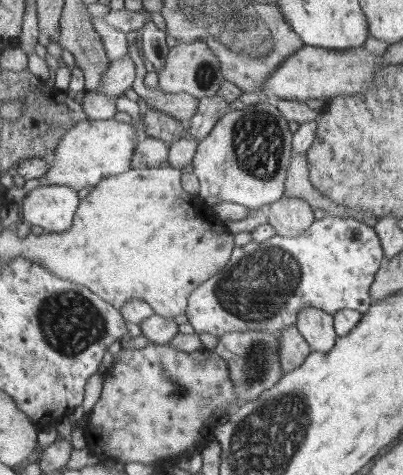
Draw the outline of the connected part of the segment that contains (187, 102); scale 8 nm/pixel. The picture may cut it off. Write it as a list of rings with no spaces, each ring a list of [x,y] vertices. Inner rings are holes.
[[[134,43],[128,46],[127,56],[132,57],[132,61],[136,65],[136,79],[134,79],[131,87],[132,96],[142,98],[156,111],[164,111],[164,113],[184,122],[190,121],[194,114],[198,113],[200,103],[194,95],[184,92],[166,93],[161,90],[150,89],[148,85],[144,85],[143,78],[147,72]]]

